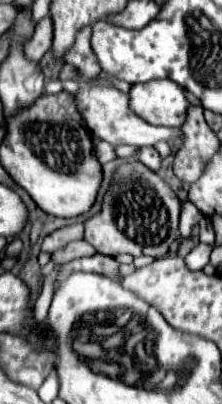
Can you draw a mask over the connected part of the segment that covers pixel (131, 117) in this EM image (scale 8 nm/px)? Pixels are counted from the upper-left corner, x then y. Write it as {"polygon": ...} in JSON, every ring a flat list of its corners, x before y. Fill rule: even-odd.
{"polygon":[[80,82,80,94,76,96,78,100,78,108,80,114,88,126,88,130,92,132,94,138,98,140,106,140,112,146,118,144,130,144,130,146,156,146,158,142,174,142,176,138,184,138,180,130,176,128,160,128,160,126,152,126,146,120,142,120,132,108,130,108,130,96,116,90,116,88,104,88,104,86,94,86,94,84,86,84]]}

